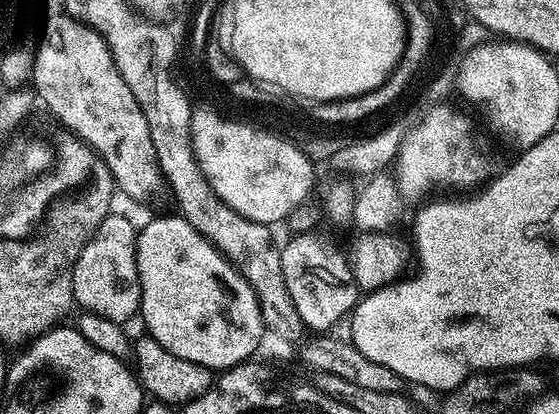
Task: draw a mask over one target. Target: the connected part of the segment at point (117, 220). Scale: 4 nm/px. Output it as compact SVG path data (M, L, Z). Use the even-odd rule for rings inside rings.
M109 214L103 219L101 226L97 226L93 238L85 246L85 250L81 250L73 266L71 294L74 303L80 309L95 312L98 316L126 325L127 319L138 313L141 302L141 282L137 274L135 249L137 224L127 216L115 215Z

